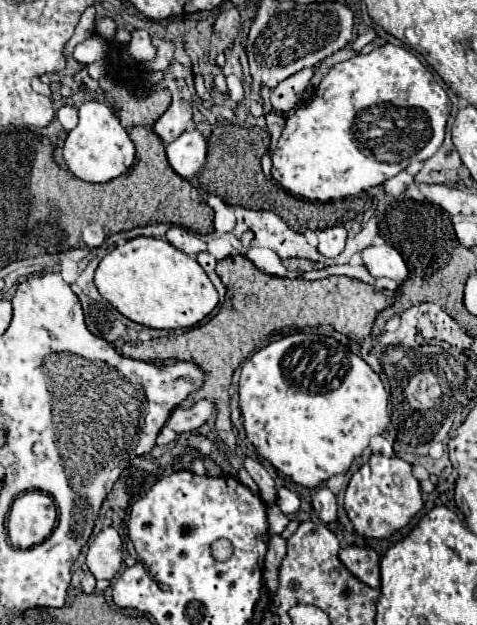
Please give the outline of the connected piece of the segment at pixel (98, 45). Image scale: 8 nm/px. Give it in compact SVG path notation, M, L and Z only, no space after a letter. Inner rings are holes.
M89 37L87 41L83 41L75 47L73 59L79 65L89 65L89 63L103 59L105 51L107 51L107 45L105 45L105 41L101 41L101 37Z

